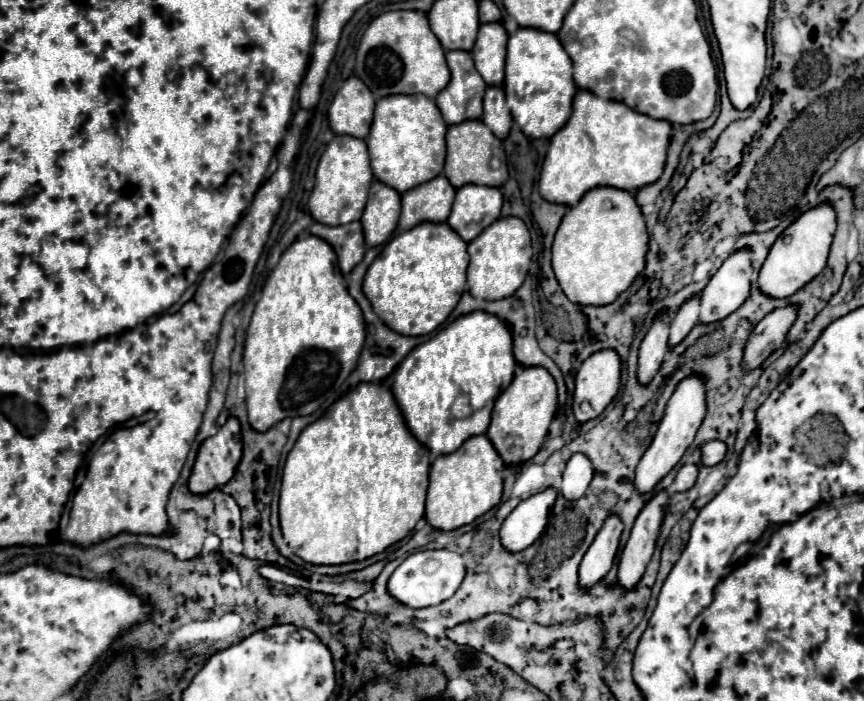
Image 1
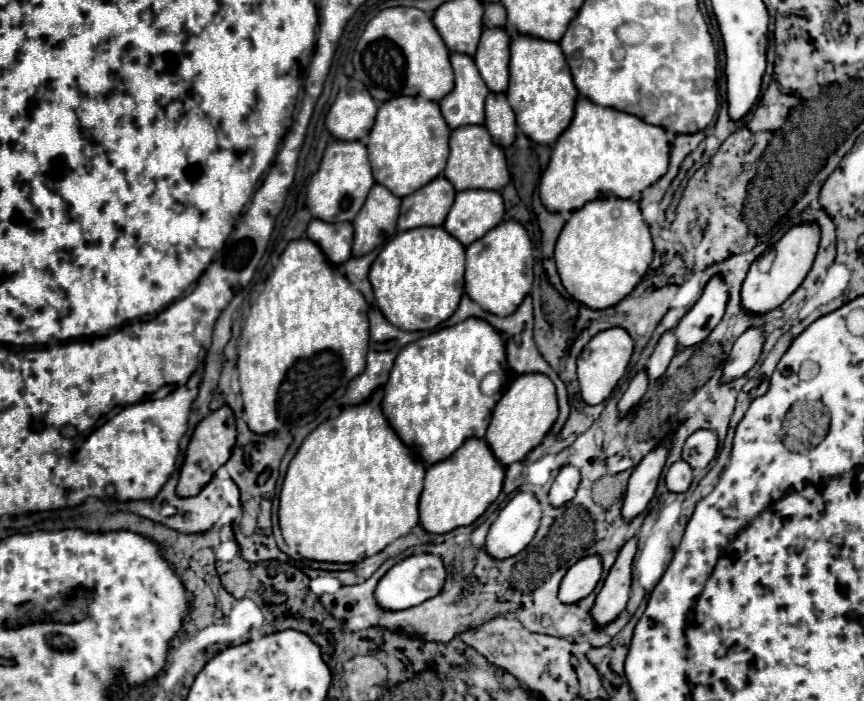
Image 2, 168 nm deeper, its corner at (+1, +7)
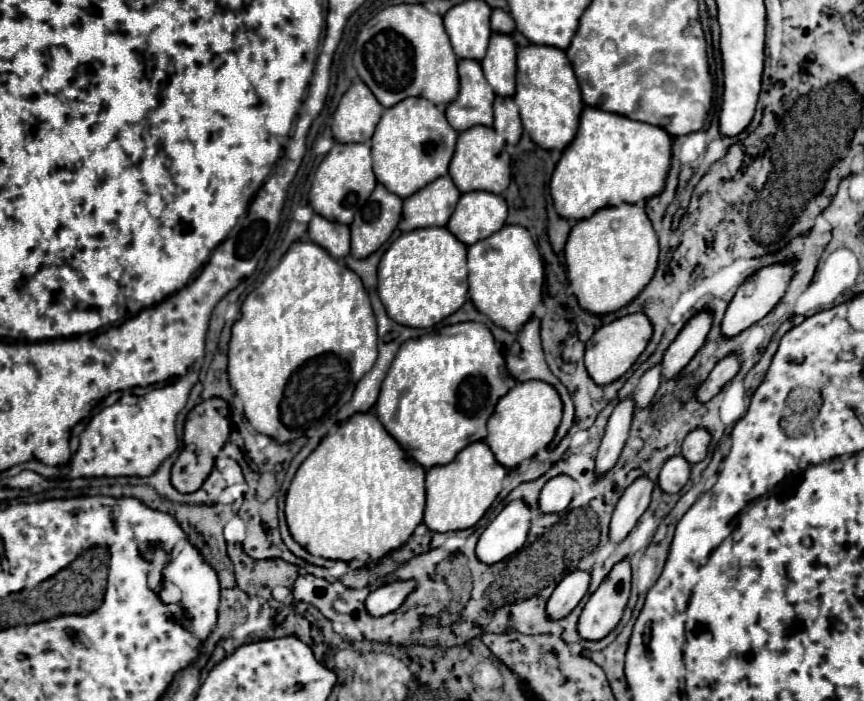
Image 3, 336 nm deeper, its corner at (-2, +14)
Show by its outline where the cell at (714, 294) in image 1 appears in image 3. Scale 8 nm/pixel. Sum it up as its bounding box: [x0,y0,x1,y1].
[663,310,713,378]

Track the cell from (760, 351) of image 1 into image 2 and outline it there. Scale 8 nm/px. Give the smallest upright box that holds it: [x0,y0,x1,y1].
[722,327,764,383]

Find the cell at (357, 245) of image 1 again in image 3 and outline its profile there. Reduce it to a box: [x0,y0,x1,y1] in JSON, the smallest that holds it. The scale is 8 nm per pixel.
[309,214,349,258]

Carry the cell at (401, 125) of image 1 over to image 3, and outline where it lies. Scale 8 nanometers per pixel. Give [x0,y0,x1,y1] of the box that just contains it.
[371,98,457,198]

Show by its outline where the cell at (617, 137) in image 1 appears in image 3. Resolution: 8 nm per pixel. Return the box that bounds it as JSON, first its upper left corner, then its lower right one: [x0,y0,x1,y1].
[549,106,671,220]

